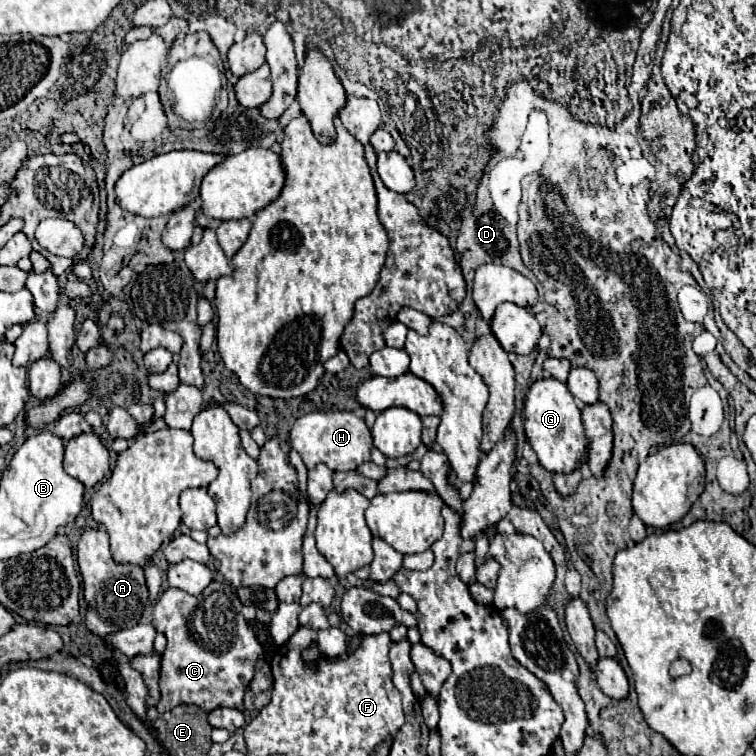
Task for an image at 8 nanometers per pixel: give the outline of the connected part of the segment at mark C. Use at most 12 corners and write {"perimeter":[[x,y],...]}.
{"perimeter":[[173,587],[153,607],[167,635],[161,713],[243,709],[263,649],[235,589]]}

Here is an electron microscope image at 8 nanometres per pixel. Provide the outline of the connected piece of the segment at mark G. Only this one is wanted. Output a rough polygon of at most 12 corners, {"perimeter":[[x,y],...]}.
{"perimeter":[[539,379],[525,397],[525,435],[549,473],[587,461],[569,387]]}

